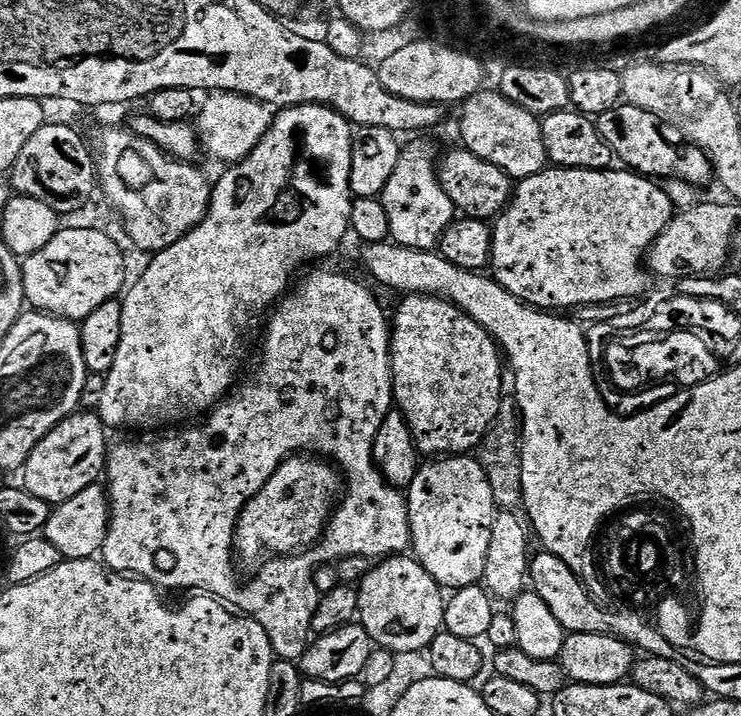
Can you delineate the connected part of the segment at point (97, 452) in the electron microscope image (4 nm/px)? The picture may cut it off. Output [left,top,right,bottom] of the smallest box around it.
[22,410,110,506]

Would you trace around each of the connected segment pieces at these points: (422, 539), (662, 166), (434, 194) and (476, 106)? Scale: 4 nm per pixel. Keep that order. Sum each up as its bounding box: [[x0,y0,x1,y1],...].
[[406,454,494,589],[595,102,714,184],[382,138,454,250],[460,90,549,182]]

